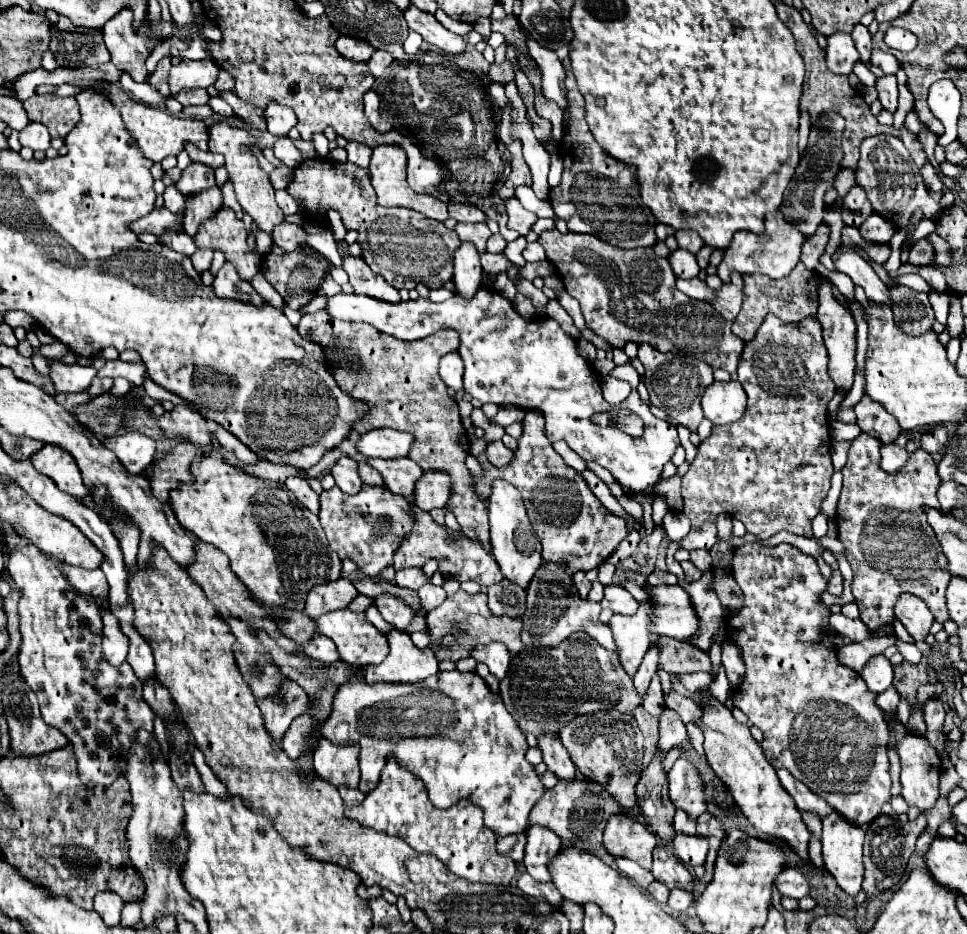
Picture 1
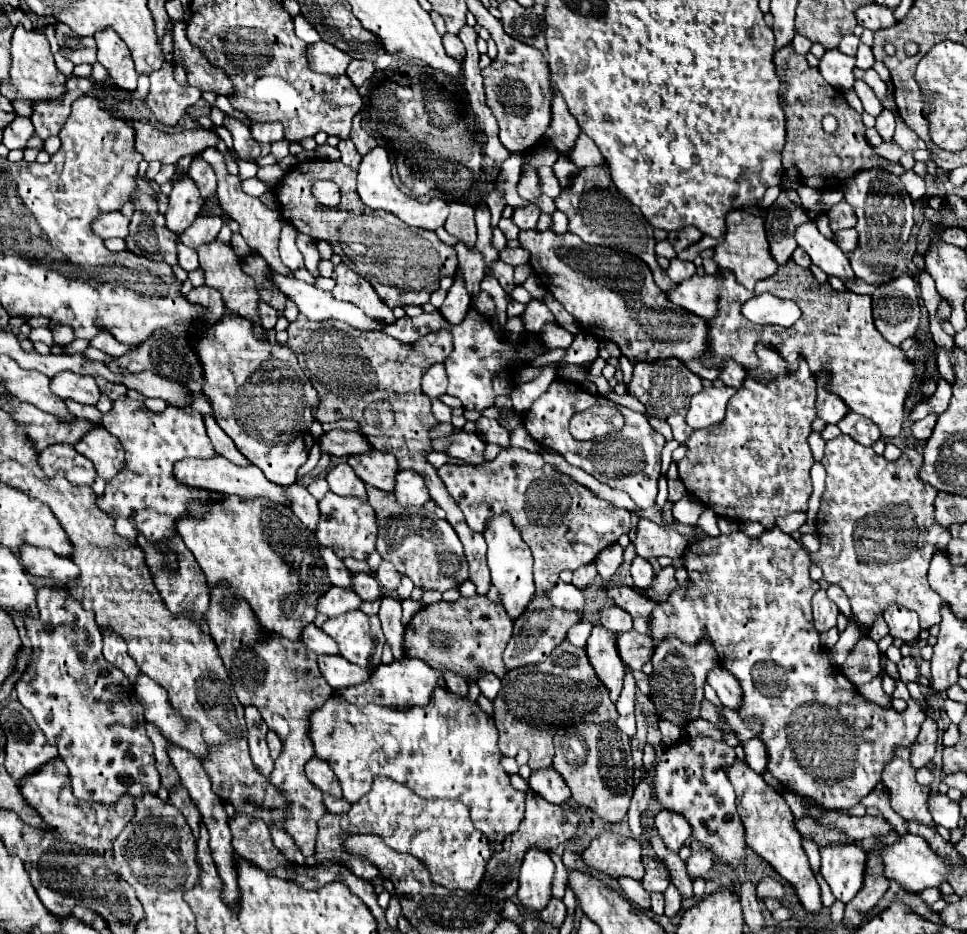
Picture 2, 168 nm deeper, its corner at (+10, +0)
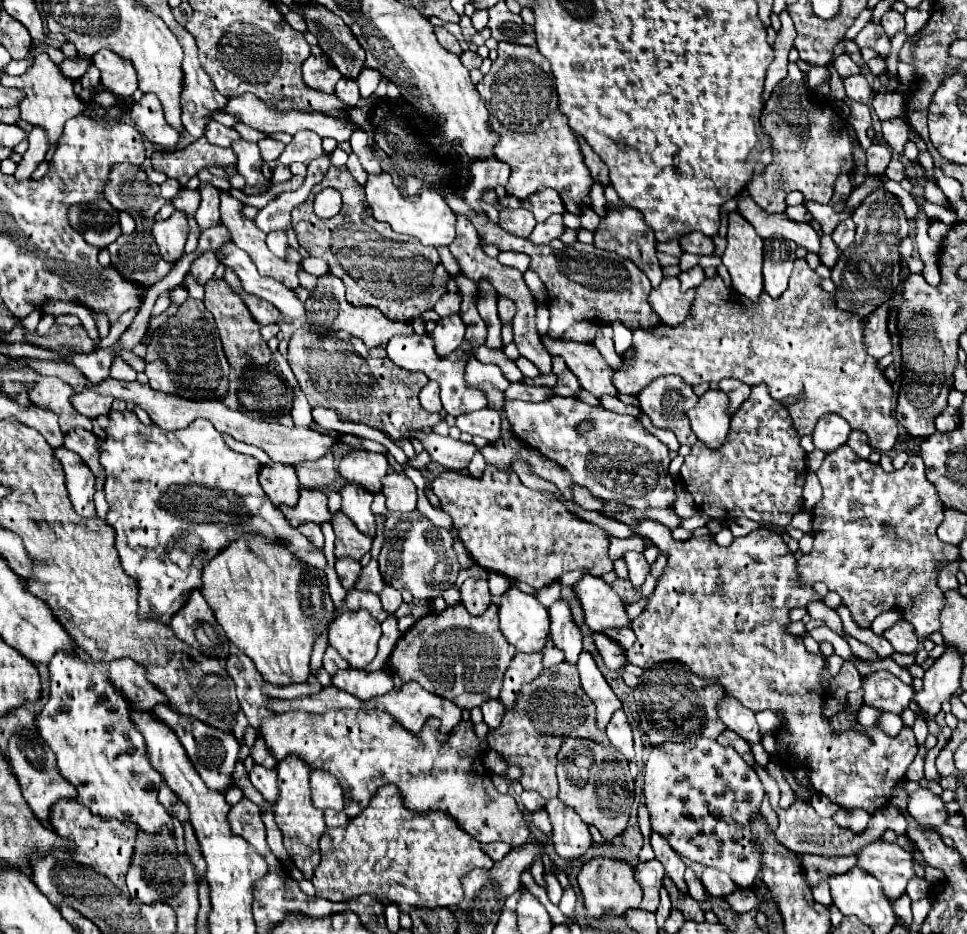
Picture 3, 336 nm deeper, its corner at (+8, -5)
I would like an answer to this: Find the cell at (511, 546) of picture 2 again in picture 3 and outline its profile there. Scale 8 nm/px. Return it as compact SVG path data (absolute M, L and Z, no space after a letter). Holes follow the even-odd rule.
M514 583L502 595L498 617L500 631L518 651L536 653L548 643L550 619L546 607L532 595L522 593Z

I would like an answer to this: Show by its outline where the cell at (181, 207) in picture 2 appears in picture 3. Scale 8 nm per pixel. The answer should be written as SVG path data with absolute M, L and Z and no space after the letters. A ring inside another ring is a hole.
M176 211L170 219L160 221L158 225L152 225L150 235L154 237L160 255L168 263L176 263L184 255L184 243L188 235L188 221L186 215Z

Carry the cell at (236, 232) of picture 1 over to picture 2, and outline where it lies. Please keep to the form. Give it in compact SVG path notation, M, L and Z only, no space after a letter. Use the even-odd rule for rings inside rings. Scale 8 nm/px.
M218 238L212 240L210 244L202 244L196 248L198 256L200 256L200 268L206 272L206 286L216 288L222 298L224 298L224 306L230 308L232 312L238 312L240 316L246 316L248 320L254 320L256 324L260 324L258 320L258 288L252 280L252 276L248 276L246 272L242 272L240 268L240 258L236 256L236 252L232 250L230 244L220 242Z

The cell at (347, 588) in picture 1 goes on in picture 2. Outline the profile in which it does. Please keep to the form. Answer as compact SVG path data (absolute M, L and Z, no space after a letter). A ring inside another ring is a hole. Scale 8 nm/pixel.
M332 586L324 596L318 598L316 612L332 618L332 616L340 616L350 610L358 610L360 604L362 604L362 600L354 590Z

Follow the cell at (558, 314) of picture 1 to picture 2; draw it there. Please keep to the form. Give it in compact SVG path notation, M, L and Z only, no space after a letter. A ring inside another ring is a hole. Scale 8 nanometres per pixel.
M546 322L540 338L548 348L568 348L574 340L574 336L568 330L564 330L558 322Z

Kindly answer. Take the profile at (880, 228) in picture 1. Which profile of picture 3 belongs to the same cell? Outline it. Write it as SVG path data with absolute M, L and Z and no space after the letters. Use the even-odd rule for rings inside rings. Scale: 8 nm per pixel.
M822 235L820 237L820 261L822 261L822 265L826 265L826 267L834 267L834 263L838 261L838 257L840 257L840 251L836 251L836 245L832 243L832 237L828 237L828 235Z

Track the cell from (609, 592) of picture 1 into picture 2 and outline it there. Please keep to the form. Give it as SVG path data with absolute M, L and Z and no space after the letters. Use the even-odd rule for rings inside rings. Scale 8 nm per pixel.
M606 602L600 610L598 610L598 618L600 624L604 628L608 628L610 632L626 632L632 628L632 616L626 614L620 606L616 606L614 602Z

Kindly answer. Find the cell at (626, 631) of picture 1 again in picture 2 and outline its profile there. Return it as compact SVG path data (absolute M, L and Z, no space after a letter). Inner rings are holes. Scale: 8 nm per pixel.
M594 626L592 634L586 644L586 652L590 658L590 664L598 672L600 680L610 690L610 696L618 700L622 692L622 680L626 672L626 664L618 654L616 634L606 630L604 626Z

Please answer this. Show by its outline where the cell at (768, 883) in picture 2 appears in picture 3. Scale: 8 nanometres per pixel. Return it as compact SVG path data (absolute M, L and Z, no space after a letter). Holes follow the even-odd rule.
M744 889L726 895L724 901L726 901L726 903L730 905L730 909L736 911L736 913L746 913L746 911L750 911L750 909L758 909L758 907L760 907L760 901L756 899L756 895L754 895L752 891L744 891Z

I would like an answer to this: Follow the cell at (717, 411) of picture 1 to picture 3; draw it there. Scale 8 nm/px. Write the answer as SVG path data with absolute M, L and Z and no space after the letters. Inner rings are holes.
M708 389L688 411L688 419L692 431L708 449L720 449L730 427L728 397L720 389Z

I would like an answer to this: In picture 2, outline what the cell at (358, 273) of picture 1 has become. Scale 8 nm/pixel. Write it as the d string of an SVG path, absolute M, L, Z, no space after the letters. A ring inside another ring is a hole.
M338 268L334 272L334 280L336 280L336 286L332 290L334 298L358 304L368 316L374 316L378 320L390 320L390 322L396 320L392 314L392 308L380 300L374 286L362 276L358 276L356 272Z

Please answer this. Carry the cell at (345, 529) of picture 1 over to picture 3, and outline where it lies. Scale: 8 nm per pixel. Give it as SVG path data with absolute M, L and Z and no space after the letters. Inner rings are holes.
M344 513L334 515L334 533L336 533L336 557L352 557L360 561L364 553L370 551L372 539L364 533L360 533Z

